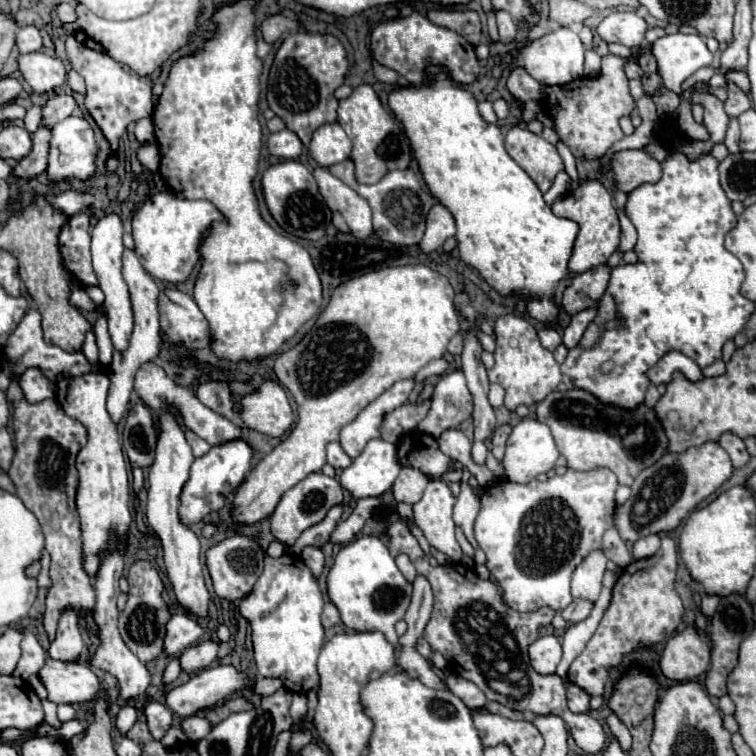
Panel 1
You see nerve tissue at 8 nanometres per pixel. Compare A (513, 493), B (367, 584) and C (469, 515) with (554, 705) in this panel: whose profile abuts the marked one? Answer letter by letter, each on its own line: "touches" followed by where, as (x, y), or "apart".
A: touches (525, 611)
B: touches (390, 552)
C: apart

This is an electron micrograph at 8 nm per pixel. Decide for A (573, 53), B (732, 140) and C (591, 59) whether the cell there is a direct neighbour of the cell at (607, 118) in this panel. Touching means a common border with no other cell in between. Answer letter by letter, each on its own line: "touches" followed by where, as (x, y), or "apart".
A: touches (543, 82)
B: apart
C: touches (599, 70)

